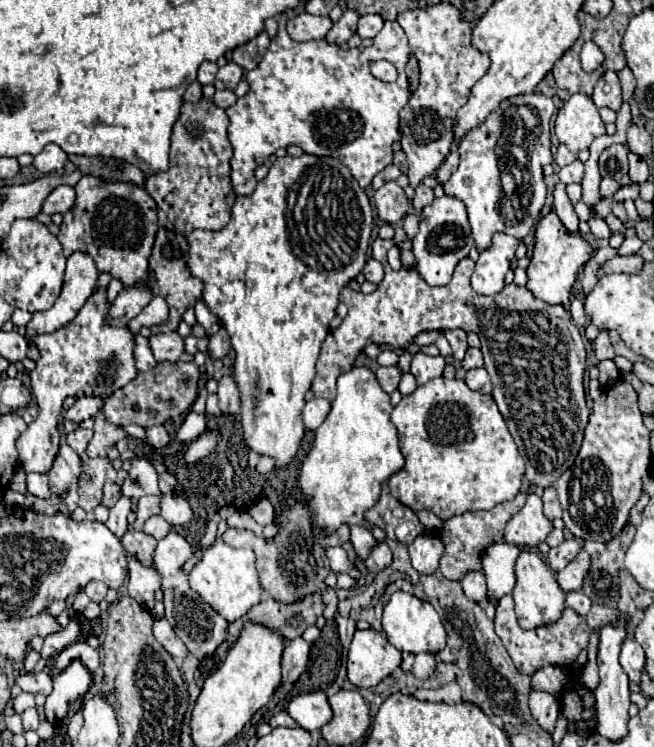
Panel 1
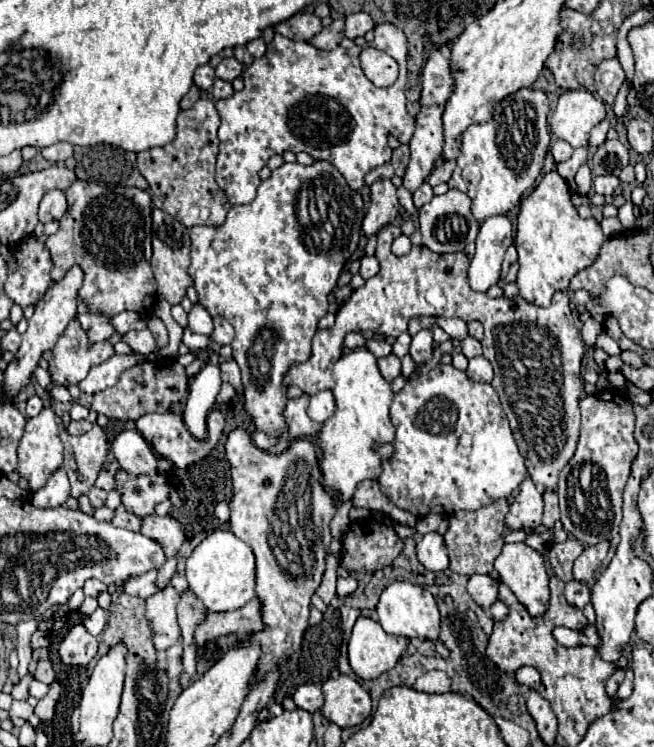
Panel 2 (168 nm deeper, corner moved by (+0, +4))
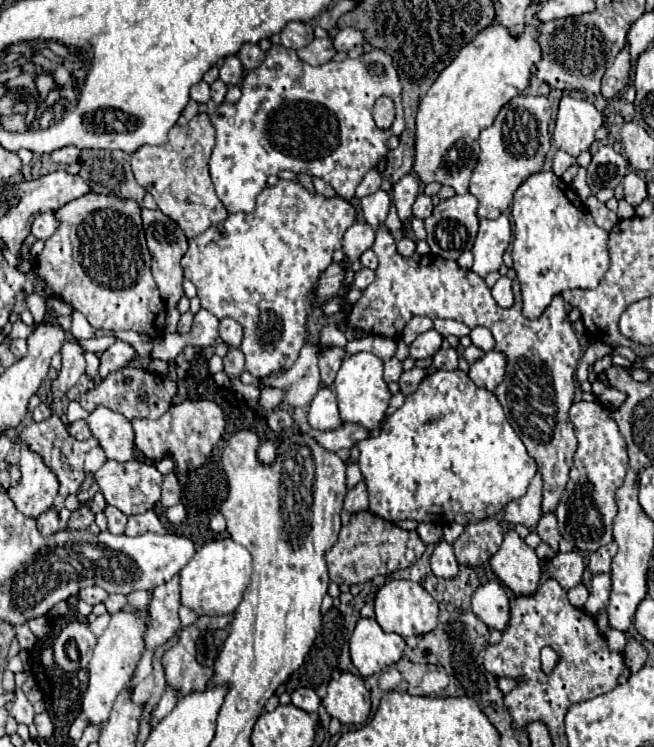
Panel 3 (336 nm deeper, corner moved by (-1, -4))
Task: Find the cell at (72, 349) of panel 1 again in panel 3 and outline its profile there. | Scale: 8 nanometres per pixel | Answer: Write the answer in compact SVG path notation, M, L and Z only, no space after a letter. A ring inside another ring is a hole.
M22 448L20 460L22 478L16 488L8 488L8 496L14 506L28 518L38 518L54 506L54 498L58 496L58 480L52 476L50 468L36 456Z

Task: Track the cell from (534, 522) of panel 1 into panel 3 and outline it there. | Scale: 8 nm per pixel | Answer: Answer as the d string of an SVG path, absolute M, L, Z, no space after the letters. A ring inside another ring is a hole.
M536 474L528 486L528 492L522 498L516 498L506 504L504 520L510 524L524 524L528 528L536 528L542 510L542 476Z

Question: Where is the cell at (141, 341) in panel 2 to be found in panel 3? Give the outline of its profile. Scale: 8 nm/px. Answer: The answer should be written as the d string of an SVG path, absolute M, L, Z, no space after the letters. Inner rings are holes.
M116 340L116 342L114 342L108 350L104 350L102 356L100 356L100 370L98 370L100 378L104 378L108 372L114 372L116 368L126 366L126 364L132 360L134 354L136 354L136 352L134 352L134 348L132 348L128 342Z

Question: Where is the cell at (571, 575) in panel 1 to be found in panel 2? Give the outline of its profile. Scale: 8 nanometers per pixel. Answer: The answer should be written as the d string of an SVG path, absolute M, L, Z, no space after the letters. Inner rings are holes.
M599 542L595 546L585 546L581 556L573 564L573 580L585 582L585 580L593 578L593 574L601 566L601 560L607 554L607 548L609 548L609 542Z

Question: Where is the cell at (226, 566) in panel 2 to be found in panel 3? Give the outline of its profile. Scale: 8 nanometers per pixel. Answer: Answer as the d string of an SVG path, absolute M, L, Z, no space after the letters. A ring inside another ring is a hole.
M230 538L214 540L196 550L192 560L180 570L180 596L182 604L192 608L198 616L222 616L232 614L242 600L244 590L252 576L252 556Z

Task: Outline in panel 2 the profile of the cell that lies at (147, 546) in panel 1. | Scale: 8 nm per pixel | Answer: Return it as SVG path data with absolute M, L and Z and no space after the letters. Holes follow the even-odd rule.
M119 506L119 508L115 510L113 524L119 526L119 528L125 528L125 530L131 530L131 532L139 532L139 530L141 530L141 518L137 518L135 514L127 512L125 506Z

